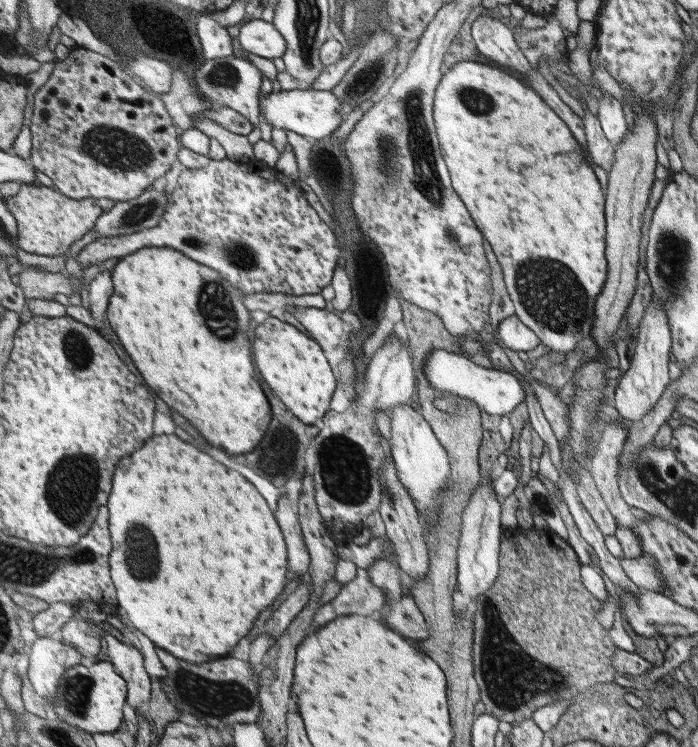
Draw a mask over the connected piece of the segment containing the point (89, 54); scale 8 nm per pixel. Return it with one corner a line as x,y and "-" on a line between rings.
76,46
70,50
67,58
55,63
55,68
48,78
47,82
39,88
34,94
34,110
31,118
33,150
31,155
32,165
46,174
52,179
54,187
65,196
70,196
75,200
86,198
109,198
113,201
126,201
137,198
151,185
159,176
165,176
165,172
169,172
174,164
178,162
179,150
181,150
181,142
179,142
179,134
177,134
177,127
170,112
166,108
159,94
151,94
147,92
128,70
121,63
110,60
107,56
92,52
90,49
85,49

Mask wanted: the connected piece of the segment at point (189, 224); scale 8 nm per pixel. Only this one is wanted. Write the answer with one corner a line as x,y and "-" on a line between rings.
225,158
220,161
210,160
207,167
202,167
201,169
186,168
177,179
177,186
168,192
168,205
165,212
167,213
161,217
159,225
138,232
143,236
143,238
141,238
141,240
143,240
143,246
175,248
175,250
179,250
179,252
191,256
193,260
199,260
201,264
209,266
213,268
213,270
217,270
217,272
223,276
224,280
229,280
233,286
240,288
243,293
281,293
291,296
317,294
324,286
329,284
331,274
333,274
333,268
335,268
335,260
337,260
337,256
339,256
339,248
337,248
335,236
333,236
331,230
325,226
325,222
321,222
321,218
315,214
315,210
305,202
301,190
295,188
295,186
291,186
291,184
280,182
272,167
259,170
257,164
251,164
251,172
249,172
247,166
245,166
245,162
237,164
237,162

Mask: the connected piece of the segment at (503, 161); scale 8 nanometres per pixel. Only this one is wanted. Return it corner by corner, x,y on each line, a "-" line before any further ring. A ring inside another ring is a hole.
473,60
457,62
448,68
446,75
439,80
437,90
434,92
434,118
435,128
439,134
439,144
443,144
443,156
447,156
447,168
451,168
451,184
455,184
455,192
463,196
463,204
471,208
471,216
475,216
475,224
479,224
479,232
483,232
487,244
491,246
501,270
507,294
515,310
516,318
533,334
541,344
545,344
551,351
565,354
585,336
589,337
589,330
593,321
593,302
601,292
606,279
606,258
603,258
603,196
601,186
597,184
587,160
585,152
571,136
567,126
543,104
539,95
519,79
505,74
496,67
480,64
-
487,176
495,176
495,182
487,182

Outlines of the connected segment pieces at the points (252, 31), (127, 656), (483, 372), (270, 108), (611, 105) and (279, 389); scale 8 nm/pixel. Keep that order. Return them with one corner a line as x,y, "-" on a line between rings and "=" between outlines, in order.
247,20
240,28
240,45
245,51
265,59
280,58
285,53
286,41
269,22
=
105,634
109,662
114,665
119,675
127,680
129,696
127,703
135,707
137,714
149,717
143,703
148,704
151,698
151,676
147,673
143,653
133,644
125,643
111,634
=
443,349
431,352
427,356
426,363
423,364
423,372
431,387
435,388
440,394
451,394
457,397
463,397
473,401
483,409
483,412
491,415
503,416
513,410
519,402
525,398
522,382
517,382
515,374
479,366
469,361
461,353
444,351
=
295,89
287,91
258,93
261,115
269,125
275,128
291,130
302,137
321,140
329,136
341,125
341,104
334,93
329,90
=
609,93
601,95
597,101
598,124
604,132
605,138
613,145
621,143
621,137
625,135
627,126
619,100
=
273,313
253,330
255,338
251,352
255,352
255,368
259,368
261,380
275,390
277,398
299,422
313,425
317,418
325,415
335,388
335,378
321,354
321,348
301,334
297,327
293,328
291,320
285,324
279,322
279,317

